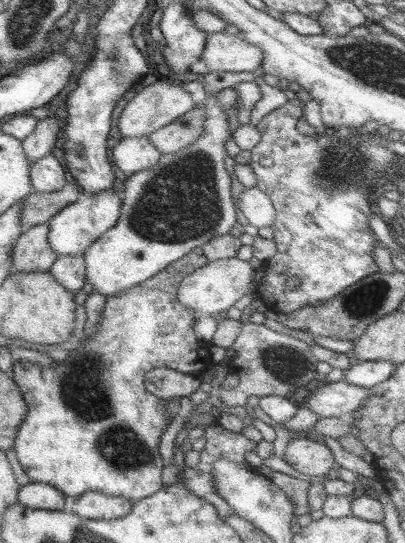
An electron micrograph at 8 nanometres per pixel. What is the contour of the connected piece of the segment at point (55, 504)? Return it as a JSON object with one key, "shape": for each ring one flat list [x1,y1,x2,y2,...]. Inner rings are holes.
{"shape":[[29,482,19,487,16,501,29,508,61,511,64,496,52,486]]}

